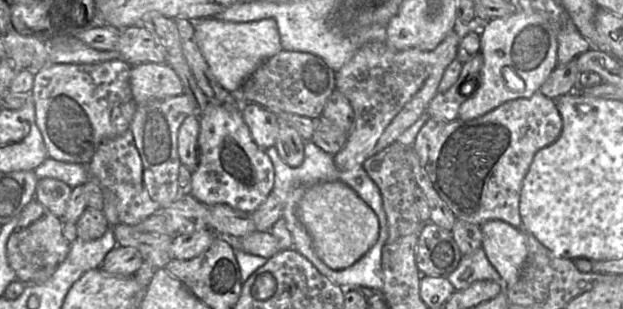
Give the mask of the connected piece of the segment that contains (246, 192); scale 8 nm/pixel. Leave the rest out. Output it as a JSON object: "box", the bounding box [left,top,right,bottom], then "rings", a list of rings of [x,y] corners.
{"box":[188,103,274,213],"rings":[[[208,103],[198,114],[200,132],[198,136],[199,161],[197,169],[191,174],[188,192],[206,206],[224,203],[237,210],[252,213],[267,198],[274,184],[274,167],[271,160],[253,140],[250,130],[237,107],[226,107]]]}

